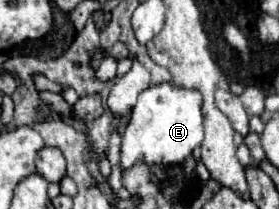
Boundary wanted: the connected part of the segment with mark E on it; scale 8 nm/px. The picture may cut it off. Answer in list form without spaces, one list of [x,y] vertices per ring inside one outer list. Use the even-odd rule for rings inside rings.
[[[161,82],[145,88],[139,94],[137,104],[131,112],[131,122],[123,134],[121,146],[121,168],[131,168],[139,158],[145,158],[147,164],[155,166],[157,178],[163,178],[161,166],[183,162],[205,136],[203,130],[203,96],[195,88],[181,88],[173,82]]]

